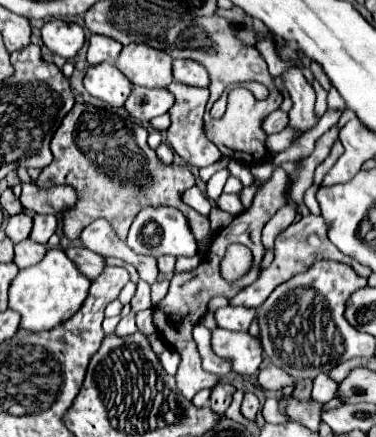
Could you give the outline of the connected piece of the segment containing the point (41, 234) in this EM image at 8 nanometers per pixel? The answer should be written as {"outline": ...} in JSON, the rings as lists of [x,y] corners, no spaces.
{"outline":[[[35,215],[33,219],[33,231],[31,231],[31,239],[35,243],[47,243],[49,237],[55,233],[57,229],[57,217],[55,215]]]}

